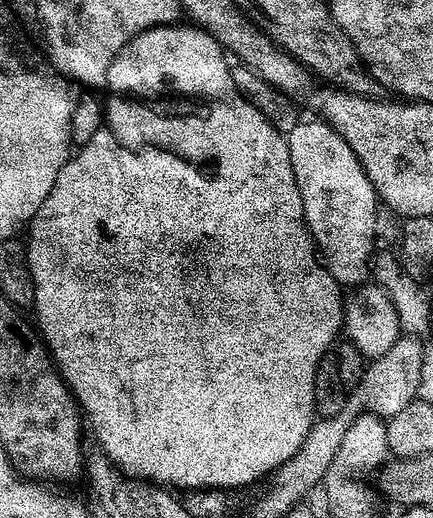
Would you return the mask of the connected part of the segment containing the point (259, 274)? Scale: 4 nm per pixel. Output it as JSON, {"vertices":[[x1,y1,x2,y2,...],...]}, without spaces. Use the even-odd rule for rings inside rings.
{"vertices":[[175,22,167,23,165,27,146,29,142,33,138,33,117,53,110,65,106,80,107,90,112,90,113,95,106,99,104,124,100,126,98,133,94,133,94,137,90,137,90,141,79,144,75,154,68,158,66,165,62,165,62,169,58,173,58,181,54,181,54,189,50,189,46,201,42,201,38,213,27,228,26,246,30,273,34,281,32,307,34,312,36,311,37,324,35,323,35,326,42,336,42,342,47,347,48,354,52,357,52,362,56,364,57,371,60,372,60,376,64,378,69,391,72,392,72,398,76,400,79,410,86,416,87,426,88,423,92,426,92,431,96,434,97,441,100,442,99,450,107,455,108,460,115,463,116,468,123,471,129,479,147,481,164,489,184,487,185,492,190,492,205,489,233,489,232,487,244,487,247,483,256,483,260,478,263,480,265,477,271,476,277,467,290,461,290,457,294,457,294,453,298,453,302,441,306,441,312,424,317,418,314,405,316,372,320,370,321,362,327,356,324,354,328,350,328,354,333,350,334,344,337,342,336,334,341,334,344,325,346,295,343,295,345,292,342,287,322,265,318,258,317,246,313,243,312,235,307,229,303,215,302,196,298,191,298,185,295,184,294,169,291,168,287,138,281,135,278,129,274,129,274,125,270,125,270,121,266,121,266,117,262,117,262,113,258,113,258,109,254,109,254,105,250,105,250,101,246,101,242,97,242,93,238,93,232,80,233,68,228,67,229,56,218,40,210,32,204,31,198,26,180,26,179,22]]}

